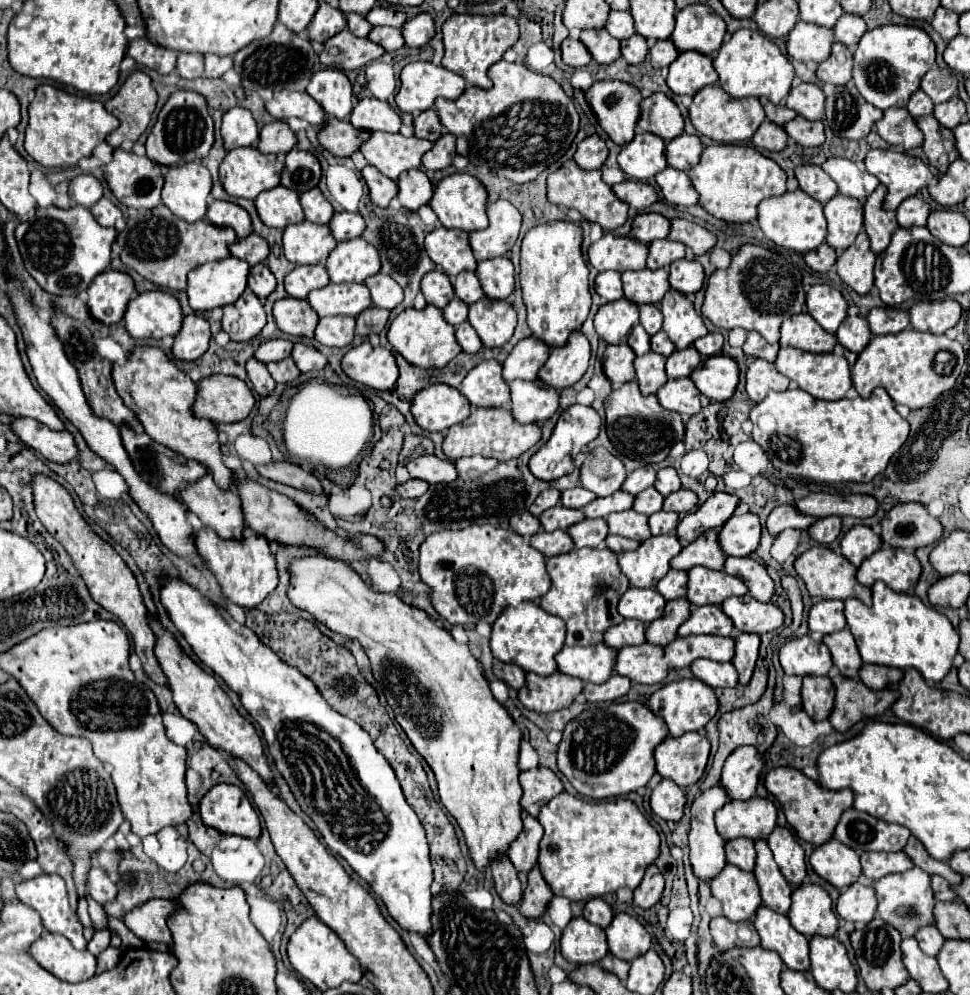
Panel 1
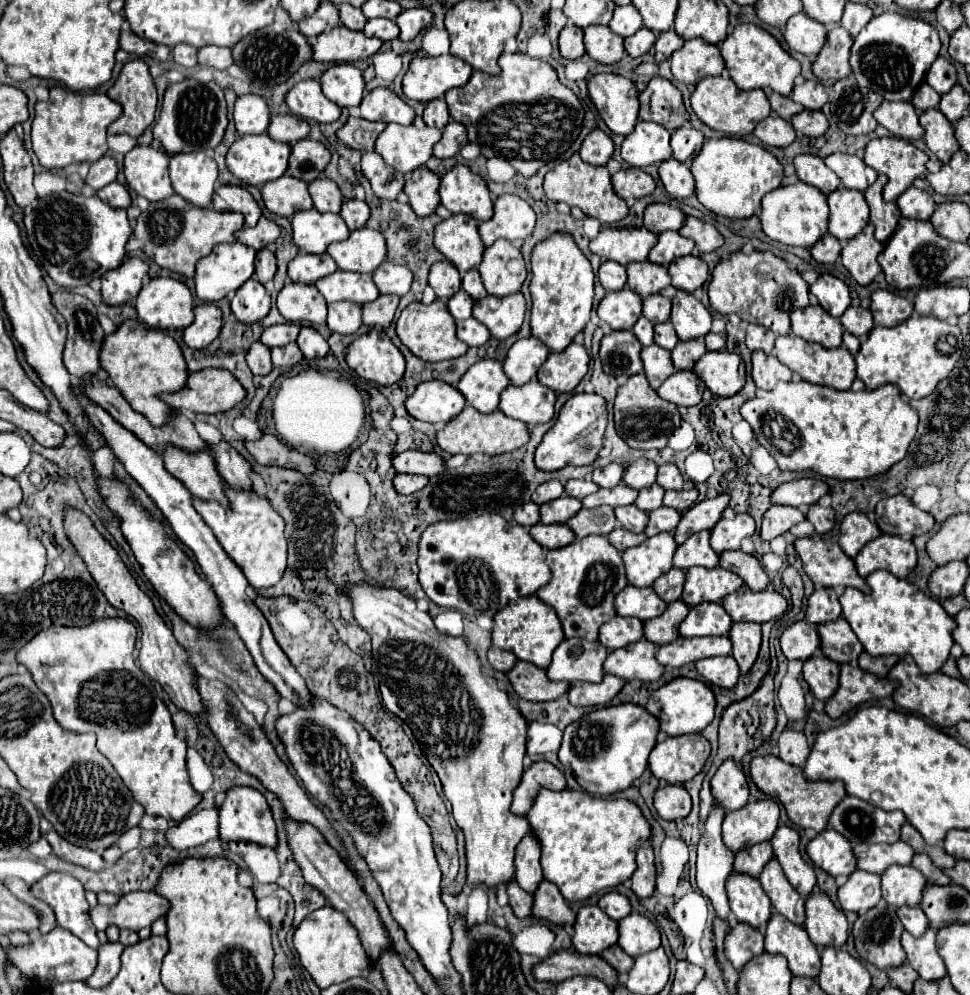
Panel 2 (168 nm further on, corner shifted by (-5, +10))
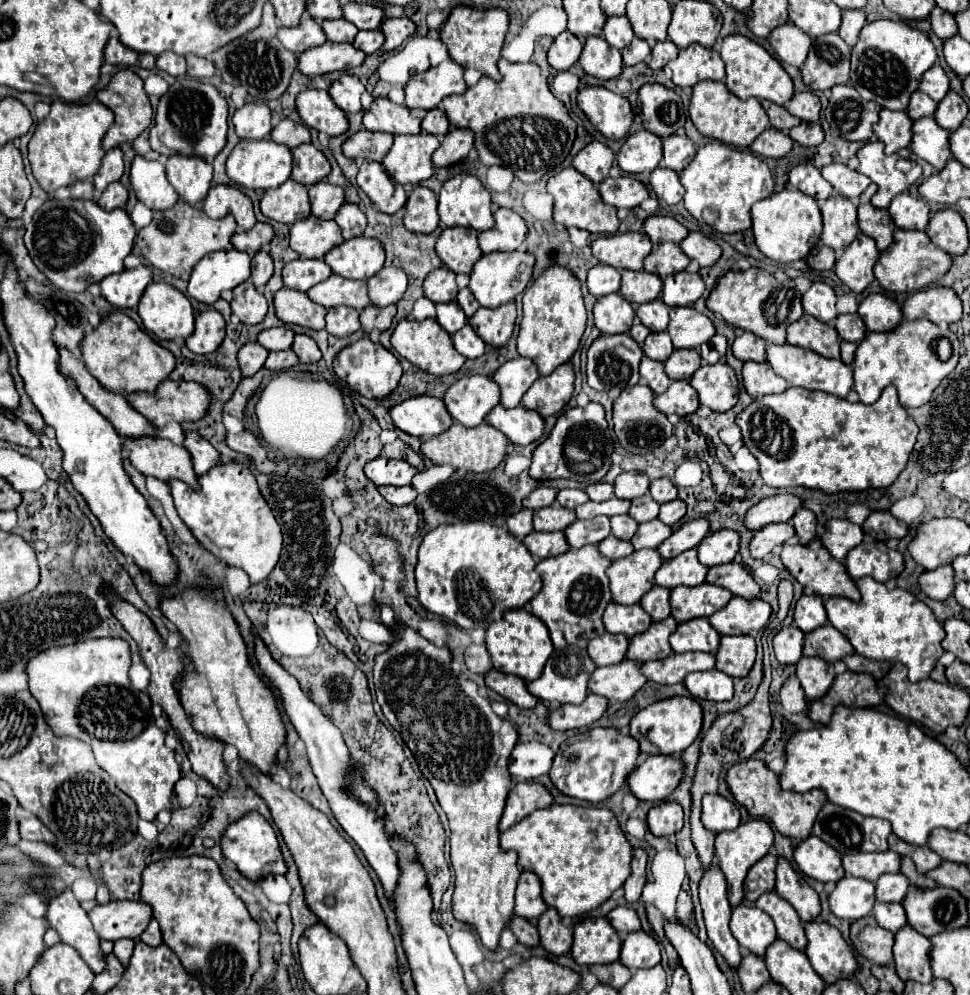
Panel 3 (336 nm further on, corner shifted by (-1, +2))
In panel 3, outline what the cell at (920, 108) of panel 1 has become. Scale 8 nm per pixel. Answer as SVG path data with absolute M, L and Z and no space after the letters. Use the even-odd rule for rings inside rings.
M917 90L917 92L911 94L909 106L907 106L907 114L909 114L911 120L919 120L923 116L933 116L935 108L937 108L937 102L931 100L927 94Z

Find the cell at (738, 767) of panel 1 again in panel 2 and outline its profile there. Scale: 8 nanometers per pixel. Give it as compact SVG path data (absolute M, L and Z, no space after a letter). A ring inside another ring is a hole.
M723 762L723 766L711 778L711 794L725 812L739 810L747 804L749 788L745 782L745 774L741 772L737 762Z

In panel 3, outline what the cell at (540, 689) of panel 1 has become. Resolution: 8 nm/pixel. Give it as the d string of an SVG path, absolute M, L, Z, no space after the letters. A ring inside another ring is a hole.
M491 670L485 676L485 682L491 690L495 690L497 694L501 694L505 700L517 704L519 708L535 708L535 704L539 702L539 698L535 698L529 690L527 690L527 682L523 682L519 676L515 674L503 674L499 670Z

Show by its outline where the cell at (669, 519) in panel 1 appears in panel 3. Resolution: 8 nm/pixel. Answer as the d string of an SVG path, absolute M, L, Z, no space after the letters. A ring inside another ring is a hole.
M659 518L639 524L637 534L631 538L631 544L635 546L635 550L643 550L643 548L657 548L663 540L667 540L673 534L673 528L663 524Z

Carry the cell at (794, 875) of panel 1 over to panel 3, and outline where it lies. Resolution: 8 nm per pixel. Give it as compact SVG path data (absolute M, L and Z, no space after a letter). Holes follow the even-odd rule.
M783 856L777 860L775 872L777 872L775 890L779 892L779 896L783 896L797 910L801 920L805 922L815 920L821 912L817 892L807 884L807 880L799 872L793 870L789 860Z

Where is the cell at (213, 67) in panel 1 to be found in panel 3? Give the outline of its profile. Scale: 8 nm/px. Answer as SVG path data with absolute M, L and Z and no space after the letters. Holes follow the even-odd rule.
M187 56L187 74L193 78L211 78L215 76L217 68L211 62L211 58L201 58L201 56Z

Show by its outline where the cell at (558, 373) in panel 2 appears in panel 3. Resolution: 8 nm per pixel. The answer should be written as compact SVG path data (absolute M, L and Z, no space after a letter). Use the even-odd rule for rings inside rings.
M561 364L553 374L539 376L523 396L523 406L537 410L543 418L561 412L573 396L575 372L573 364Z

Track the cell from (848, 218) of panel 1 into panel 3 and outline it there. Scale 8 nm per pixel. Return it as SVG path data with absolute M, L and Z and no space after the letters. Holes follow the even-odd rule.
M831 196L823 206L823 234L821 242L833 250L847 248L859 234L857 206L845 196Z

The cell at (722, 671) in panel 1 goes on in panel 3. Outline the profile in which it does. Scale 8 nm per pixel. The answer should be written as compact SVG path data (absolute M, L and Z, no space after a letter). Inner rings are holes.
M713 668L703 672L691 672L685 676L685 686L697 700L709 698L715 702L733 698L733 680L725 672Z

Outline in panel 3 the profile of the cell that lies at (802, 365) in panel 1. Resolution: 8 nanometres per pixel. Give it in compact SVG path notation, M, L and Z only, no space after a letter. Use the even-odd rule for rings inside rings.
M769 344L767 346L767 360L769 360L771 368L775 370L775 374L785 378L789 386L801 386L807 390L821 390L821 392L827 392L827 394L833 394L839 398L845 398L853 386L853 370L847 364L843 364L841 360L835 360L835 358L823 358L813 350L805 350L805 348L791 346L791 344L783 344L783 346Z

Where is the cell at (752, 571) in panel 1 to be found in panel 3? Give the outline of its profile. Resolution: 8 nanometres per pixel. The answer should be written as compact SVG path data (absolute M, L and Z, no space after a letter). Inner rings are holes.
M737 562L713 566L707 574L707 582L723 586L741 598L757 598L761 592L761 588L755 582L755 578L751 576L751 572Z

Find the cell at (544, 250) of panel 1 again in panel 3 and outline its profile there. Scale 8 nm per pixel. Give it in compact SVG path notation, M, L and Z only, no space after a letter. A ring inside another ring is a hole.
M549 266L523 294L523 318L519 326L517 350L535 360L539 374L547 376L563 362L571 360L585 332L587 312L581 294L581 282L565 266Z

